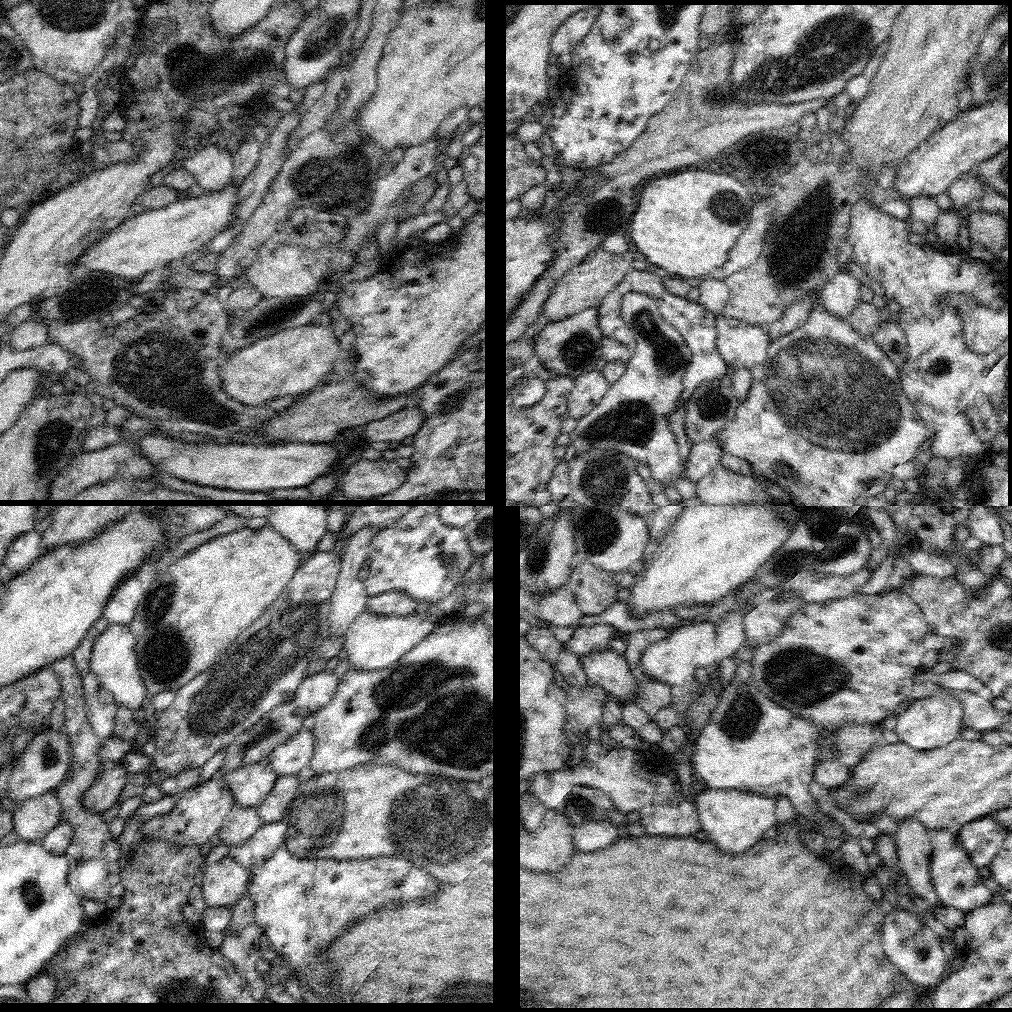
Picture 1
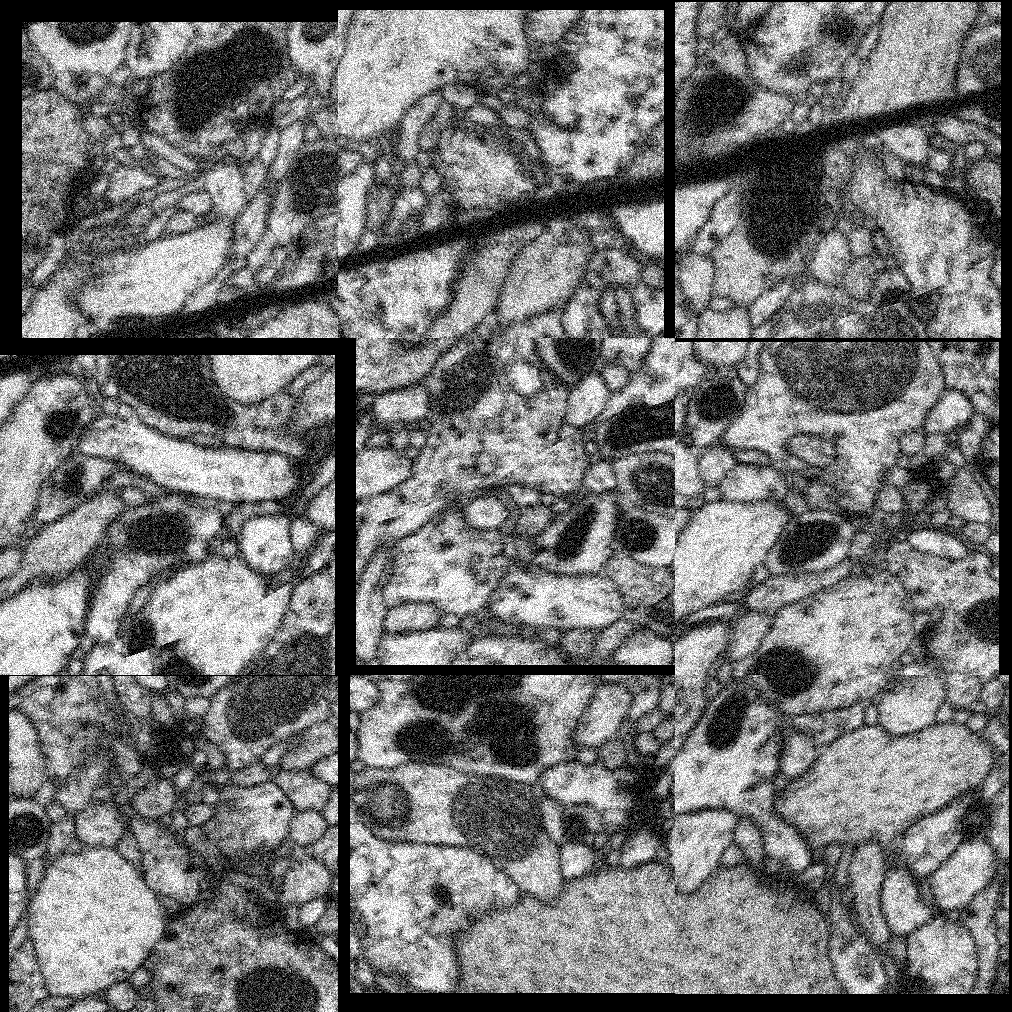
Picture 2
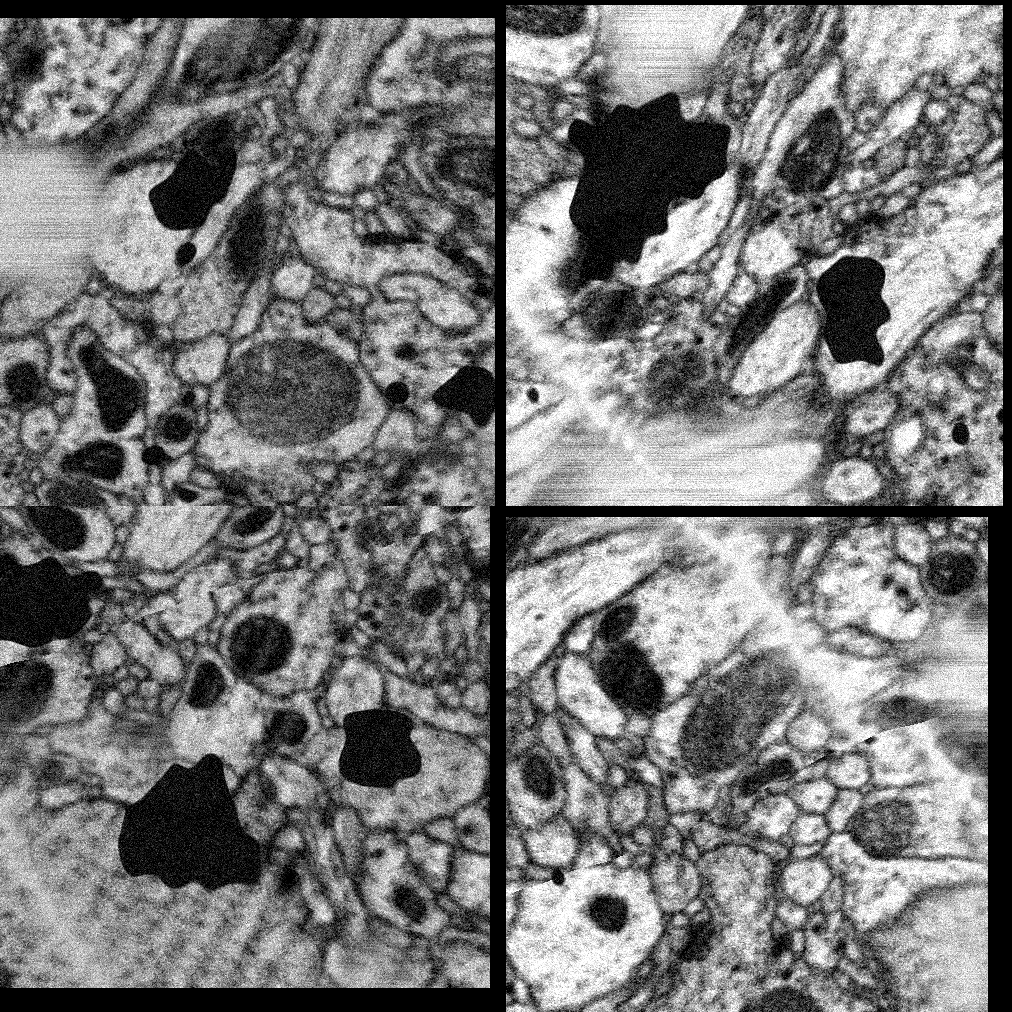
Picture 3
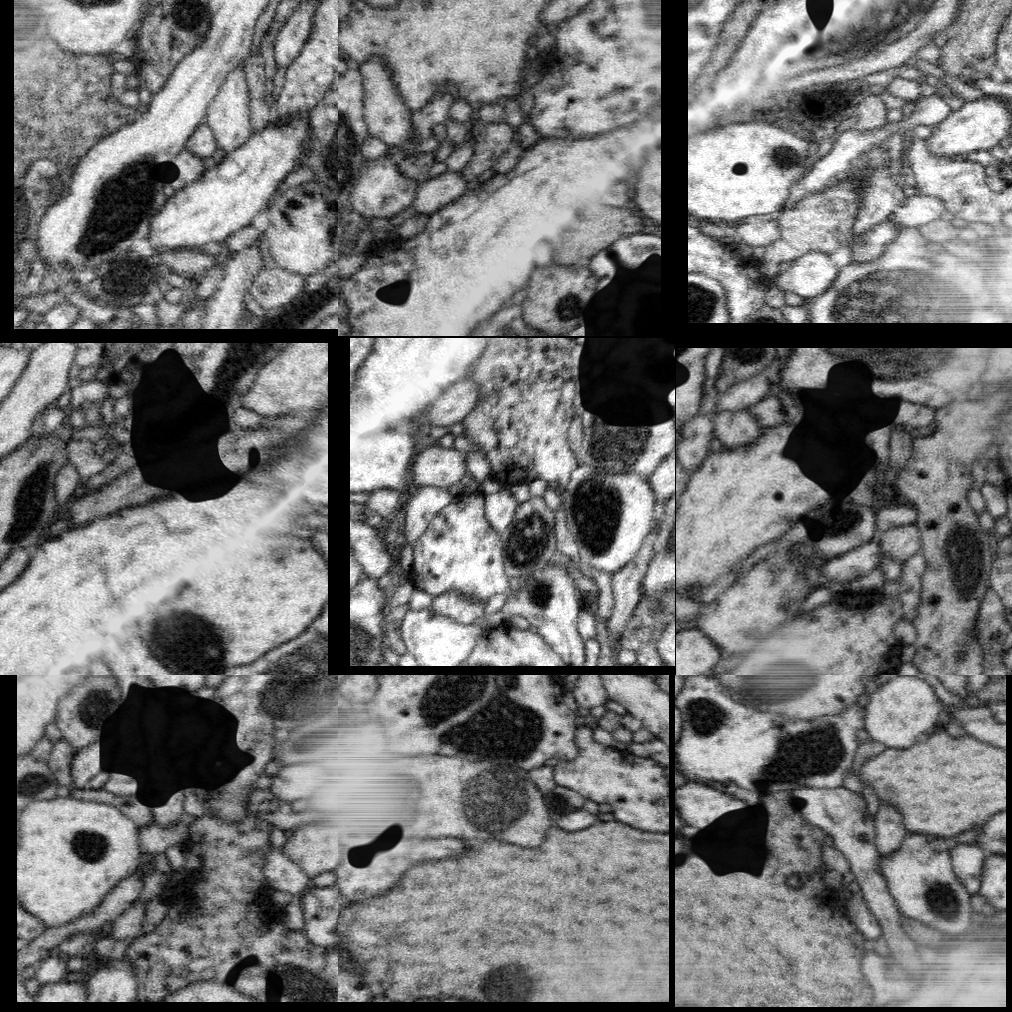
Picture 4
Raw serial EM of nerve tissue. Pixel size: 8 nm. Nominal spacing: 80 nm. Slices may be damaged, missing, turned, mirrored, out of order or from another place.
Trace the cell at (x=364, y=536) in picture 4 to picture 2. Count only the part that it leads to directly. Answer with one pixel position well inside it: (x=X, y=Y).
(x=266, y=543)

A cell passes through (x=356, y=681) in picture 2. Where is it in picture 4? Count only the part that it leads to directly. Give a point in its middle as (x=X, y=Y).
(x=360, y=686)

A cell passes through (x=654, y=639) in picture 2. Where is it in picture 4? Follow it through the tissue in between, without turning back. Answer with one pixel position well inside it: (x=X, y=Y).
(x=644, y=700)

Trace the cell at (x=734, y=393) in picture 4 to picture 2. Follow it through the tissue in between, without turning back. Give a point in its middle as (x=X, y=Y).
(x=717, y=463)

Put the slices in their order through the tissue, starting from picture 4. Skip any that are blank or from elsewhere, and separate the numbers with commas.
4, 3, 1, 2

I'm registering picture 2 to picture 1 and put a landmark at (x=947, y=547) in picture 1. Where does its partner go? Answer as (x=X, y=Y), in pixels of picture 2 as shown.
(x=937, y=522)

